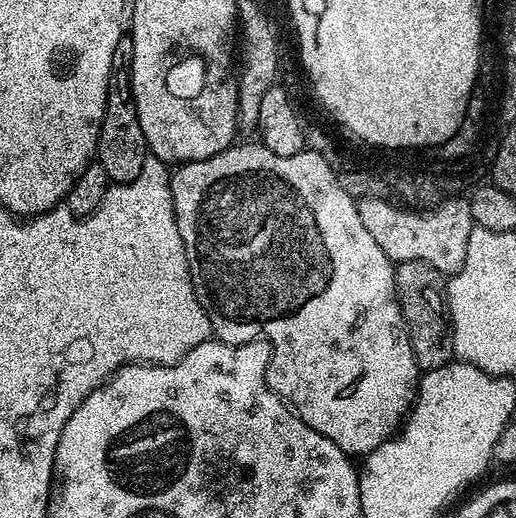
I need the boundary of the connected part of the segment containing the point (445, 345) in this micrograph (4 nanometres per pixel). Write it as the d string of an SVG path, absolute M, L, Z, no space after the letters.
M411 259L400 262L394 268L393 287L418 370L428 371L449 364L454 360L453 320L449 310L446 278L435 267L431 267L431 263Z

